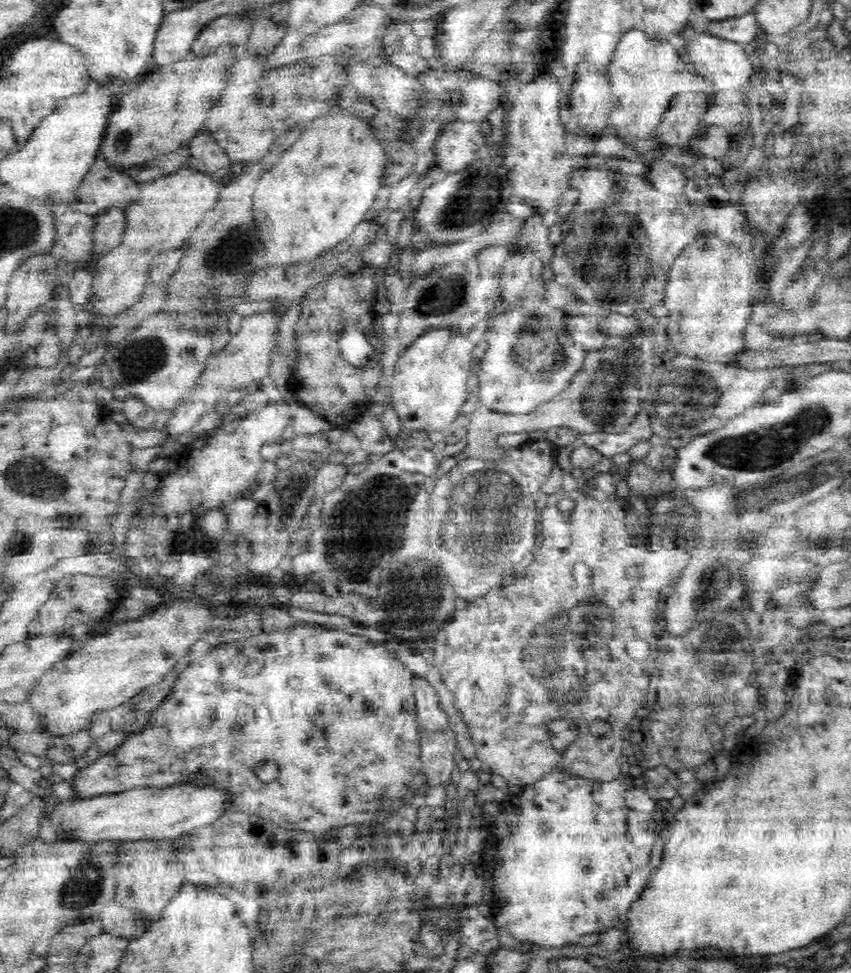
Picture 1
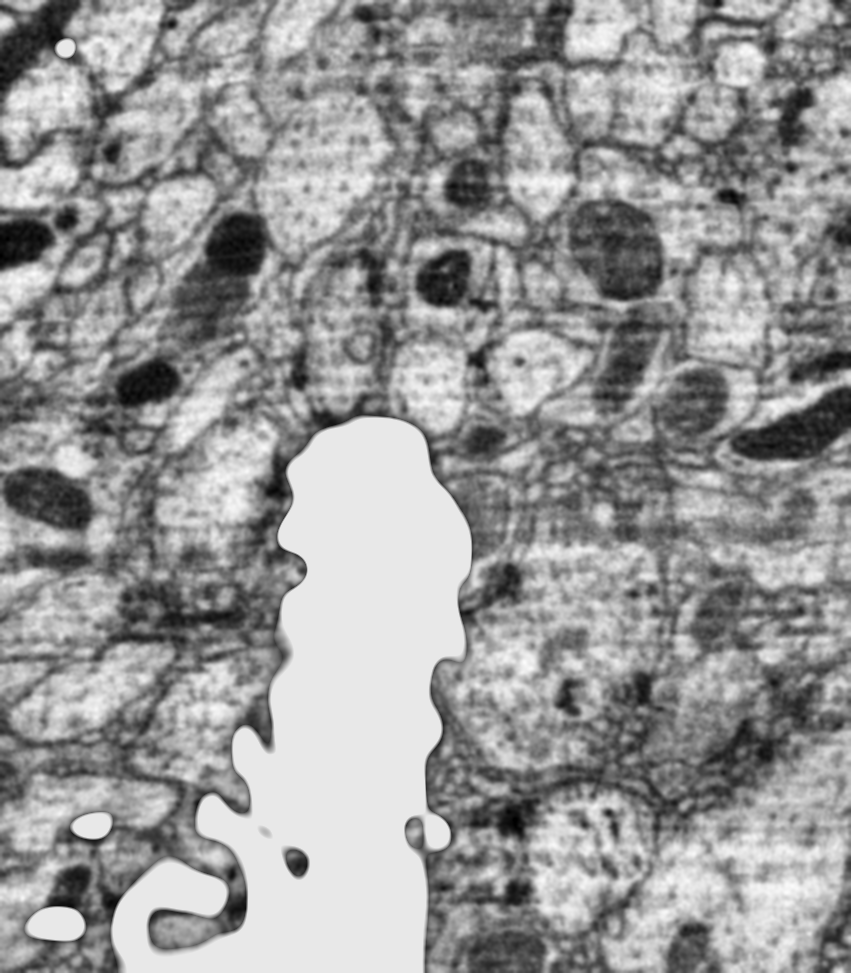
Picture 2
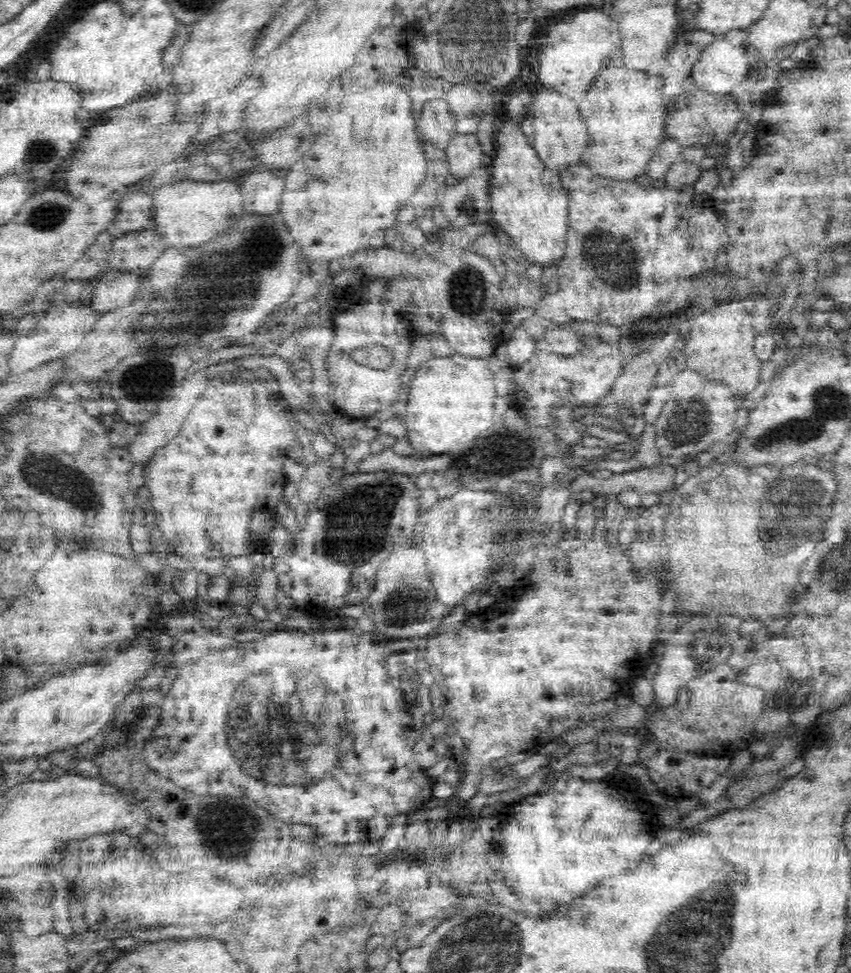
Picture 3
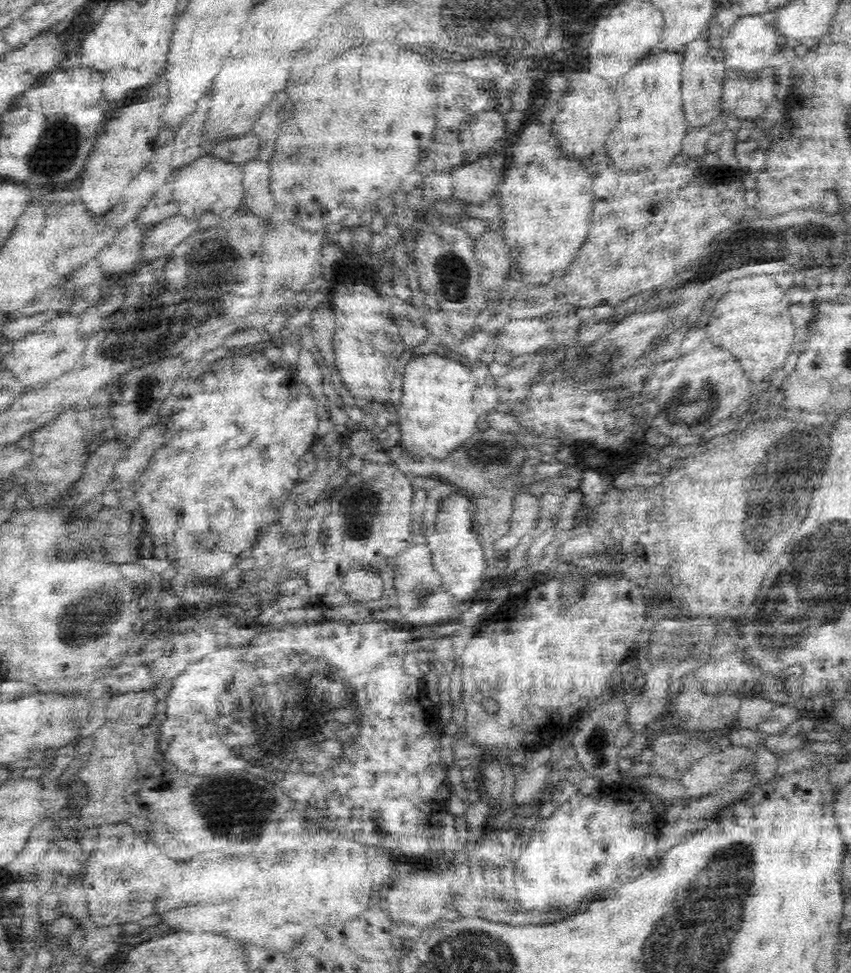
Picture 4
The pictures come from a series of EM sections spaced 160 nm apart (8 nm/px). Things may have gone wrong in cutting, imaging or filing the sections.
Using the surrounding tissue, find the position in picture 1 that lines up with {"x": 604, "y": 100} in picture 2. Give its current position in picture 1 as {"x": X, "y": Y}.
{"x": 602, "y": 109}

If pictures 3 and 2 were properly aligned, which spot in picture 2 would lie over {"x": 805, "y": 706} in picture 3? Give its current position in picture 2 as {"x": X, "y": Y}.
{"x": 793, "y": 698}

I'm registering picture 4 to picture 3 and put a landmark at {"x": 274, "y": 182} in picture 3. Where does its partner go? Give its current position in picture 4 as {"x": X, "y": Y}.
{"x": 256, "y": 164}

